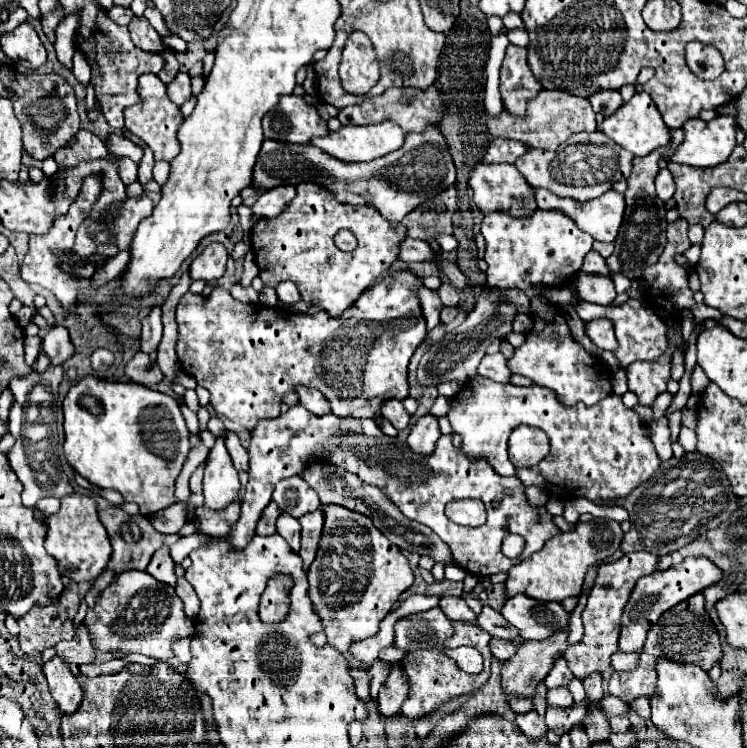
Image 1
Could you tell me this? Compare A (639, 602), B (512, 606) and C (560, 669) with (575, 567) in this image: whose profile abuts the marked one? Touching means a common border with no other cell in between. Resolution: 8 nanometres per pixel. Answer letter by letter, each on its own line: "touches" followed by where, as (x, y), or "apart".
A: apart
B: touches (534, 598)
C: apart

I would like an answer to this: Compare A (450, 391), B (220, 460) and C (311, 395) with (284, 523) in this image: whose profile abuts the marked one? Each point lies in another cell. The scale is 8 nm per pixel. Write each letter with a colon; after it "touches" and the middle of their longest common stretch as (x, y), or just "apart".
A: apart
B: apart
C: apart

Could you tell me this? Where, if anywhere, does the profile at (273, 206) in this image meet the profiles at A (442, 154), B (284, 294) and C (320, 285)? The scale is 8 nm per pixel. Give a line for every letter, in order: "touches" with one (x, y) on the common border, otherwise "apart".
A: touches (280, 185)
B: apart
C: touches (282, 212)

